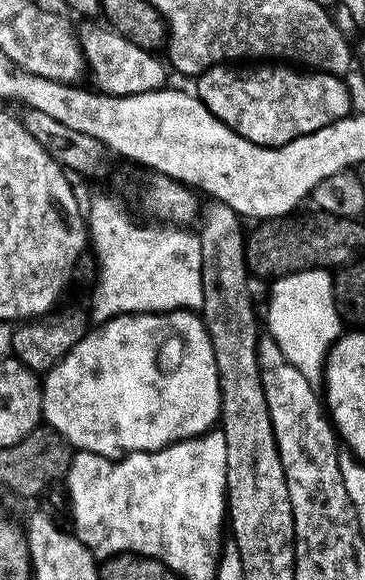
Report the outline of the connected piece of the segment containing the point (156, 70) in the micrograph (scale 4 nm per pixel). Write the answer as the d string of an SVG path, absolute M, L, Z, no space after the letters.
M99 24L99 26L82 26L79 28L77 27L76 30L76 39L79 44L79 46L82 49L82 60L85 66L85 69L88 71L88 78L90 74L90 78L94 83L92 83L93 89L98 92L105 91L107 89L106 86L106 78L114 78L114 86L112 86L112 92L116 96L124 96L125 94L139 94L140 92L148 92L149 90L161 90L163 87L167 85L166 82L166 70L167 67L164 65L162 67L162 62L160 59L158 59L158 56L155 56L151 51L148 50L141 50L140 47L138 47L136 44L132 44L127 38L124 36L120 36L116 31L107 28L105 25Z

